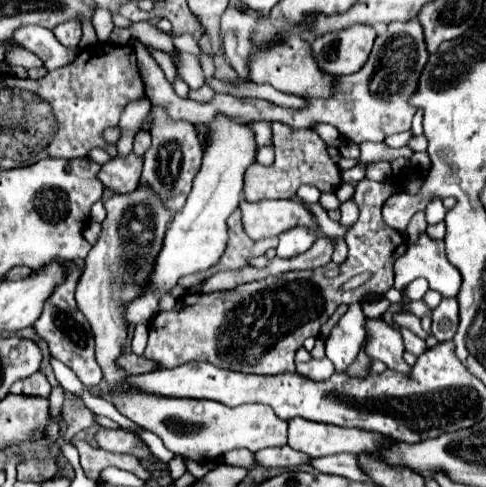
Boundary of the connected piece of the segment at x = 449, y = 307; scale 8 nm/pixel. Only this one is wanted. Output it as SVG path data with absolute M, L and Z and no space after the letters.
M443 300L435 310L433 310L433 326L431 334L437 340L451 340L457 332L459 326L459 308L457 300Z

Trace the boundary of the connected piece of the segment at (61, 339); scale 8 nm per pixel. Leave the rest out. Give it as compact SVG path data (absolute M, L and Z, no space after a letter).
M69 262L67 268L69 268L67 280L61 286L57 286L57 290L53 292L53 296L47 300L47 304L43 308L43 314L35 322L35 330L49 344L49 350L51 350L53 358L57 358L65 366L69 366L85 386L89 386L89 388L101 386L103 376L101 376L99 364L95 362L95 340L93 340L89 322L77 310L77 304L75 304L75 298L73 298L75 296L77 280L81 276L81 270L73 262Z

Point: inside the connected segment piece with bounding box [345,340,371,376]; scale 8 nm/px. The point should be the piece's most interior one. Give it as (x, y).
(360, 367)

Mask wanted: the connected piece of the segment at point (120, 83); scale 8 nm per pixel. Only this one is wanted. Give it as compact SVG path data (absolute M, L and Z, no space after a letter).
M97 42L93 48L81 50L75 62L47 72L41 80L17 78L15 88L29 88L29 92L37 92L37 96L51 104L57 116L57 136L47 146L47 154L51 158L83 158L91 148L101 148L111 158L117 154L117 150L111 150L113 146L103 140L103 130L117 126L125 104L145 96L145 84L137 70L137 62L133 62L131 56L135 56L133 48Z

